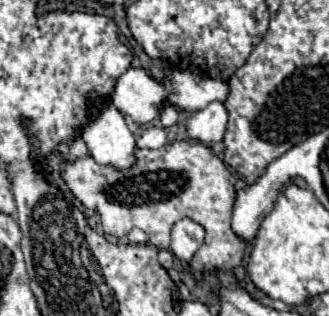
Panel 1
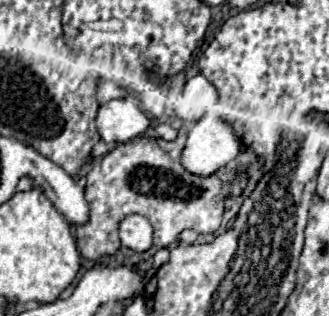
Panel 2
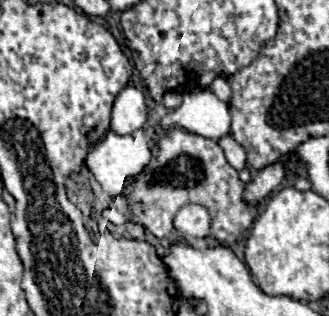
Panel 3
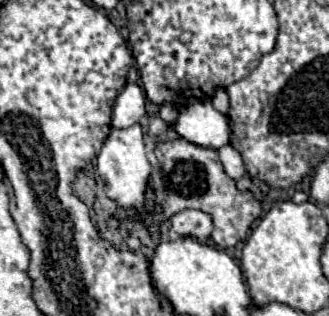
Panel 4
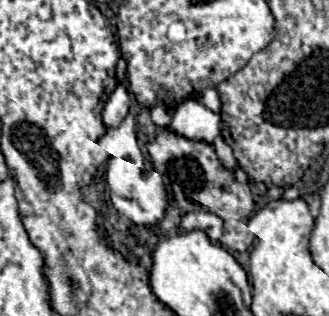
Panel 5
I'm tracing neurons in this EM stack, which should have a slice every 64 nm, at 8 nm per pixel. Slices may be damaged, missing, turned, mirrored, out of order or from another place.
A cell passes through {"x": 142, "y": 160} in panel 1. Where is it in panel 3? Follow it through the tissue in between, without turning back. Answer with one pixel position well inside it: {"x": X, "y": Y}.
{"x": 189, "y": 168}

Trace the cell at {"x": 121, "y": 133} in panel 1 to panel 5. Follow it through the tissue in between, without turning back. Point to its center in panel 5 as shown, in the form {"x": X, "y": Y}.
{"x": 138, "y": 191}

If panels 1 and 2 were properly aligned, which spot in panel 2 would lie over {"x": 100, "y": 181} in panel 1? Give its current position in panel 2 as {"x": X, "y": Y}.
{"x": 223, "y": 179}

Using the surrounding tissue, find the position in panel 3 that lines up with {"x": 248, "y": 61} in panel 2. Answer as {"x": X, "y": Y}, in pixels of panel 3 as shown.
{"x": 82, "y": 68}

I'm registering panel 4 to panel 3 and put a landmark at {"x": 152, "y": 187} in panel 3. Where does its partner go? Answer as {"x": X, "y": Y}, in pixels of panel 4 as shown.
{"x": 149, "y": 196}

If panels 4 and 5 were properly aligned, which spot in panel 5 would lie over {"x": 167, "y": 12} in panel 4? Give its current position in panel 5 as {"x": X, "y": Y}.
{"x": 158, "y": 7}

